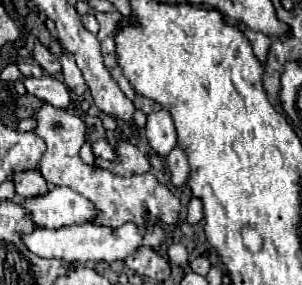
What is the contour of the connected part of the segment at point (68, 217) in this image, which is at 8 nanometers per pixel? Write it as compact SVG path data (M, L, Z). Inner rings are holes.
M56 186L44 196L20 200L20 204L30 212L34 224L42 228L86 224L98 216L98 208L94 208L90 200L66 186Z

